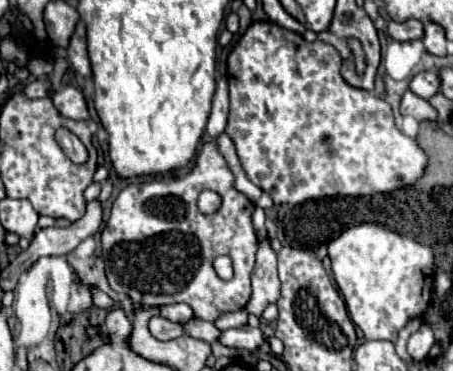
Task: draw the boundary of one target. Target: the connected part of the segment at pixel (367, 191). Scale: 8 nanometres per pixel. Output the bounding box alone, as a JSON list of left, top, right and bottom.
[226,21,426,205]

